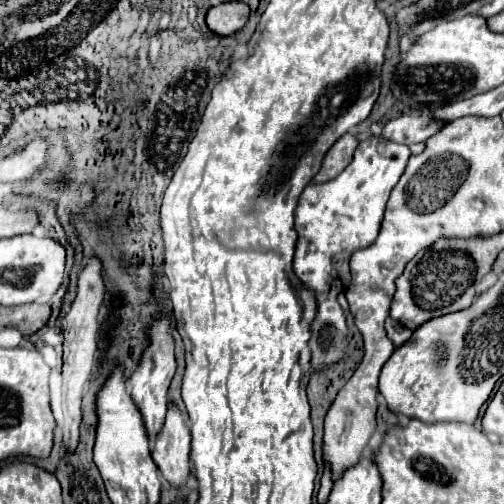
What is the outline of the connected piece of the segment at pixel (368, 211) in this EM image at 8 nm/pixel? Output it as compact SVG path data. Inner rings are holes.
M372 136L360 142L352 162L340 176L322 184L310 182L300 194L296 206L298 242L292 268L302 286L316 294L318 304L316 318L310 326L312 338L308 342L312 352L312 372L322 372L344 360L348 354L350 332L346 326L346 316L336 298L350 286L350 256L360 248L368 248L376 240L388 196L400 180L408 158L408 146L384 142L382 150L382 138Z

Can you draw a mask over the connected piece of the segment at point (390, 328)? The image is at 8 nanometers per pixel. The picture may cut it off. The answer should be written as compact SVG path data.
M386 318L386 332L388 332L388 338L394 342L394 346L402 346L412 336L412 330L408 330L404 324L392 318Z

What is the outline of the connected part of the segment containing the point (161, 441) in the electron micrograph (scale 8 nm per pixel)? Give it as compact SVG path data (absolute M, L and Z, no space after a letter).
M174 402L168 406L170 408L166 422L160 430L160 436L154 440L152 458L160 468L164 480L168 480L172 486L180 486L190 474L190 430L184 422L182 410Z

